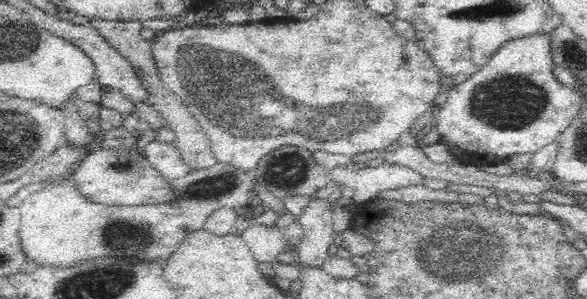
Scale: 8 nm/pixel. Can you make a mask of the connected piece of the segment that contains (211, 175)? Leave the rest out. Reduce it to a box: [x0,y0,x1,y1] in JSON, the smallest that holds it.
[20,163,255,264]

